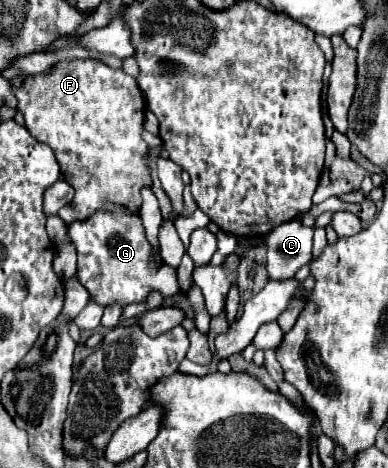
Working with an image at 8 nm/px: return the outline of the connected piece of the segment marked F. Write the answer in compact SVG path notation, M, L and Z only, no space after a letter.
M98 59L66 60L48 67L44 73L28 75L22 89L18 89L16 99L18 99L18 109L26 117L26 127L30 129L30 133L34 133L34 137L38 137L42 143L48 143L54 149L54 155L62 165L66 181L70 181L70 185L76 191L74 199L58 211L58 215L66 221L66 225L70 221L86 219L90 213L100 209L104 201L130 205L130 209L136 211L140 209L142 205L140 187L150 185L152 179L142 161L142 155L148 145L140 137L146 103L134 77Z

